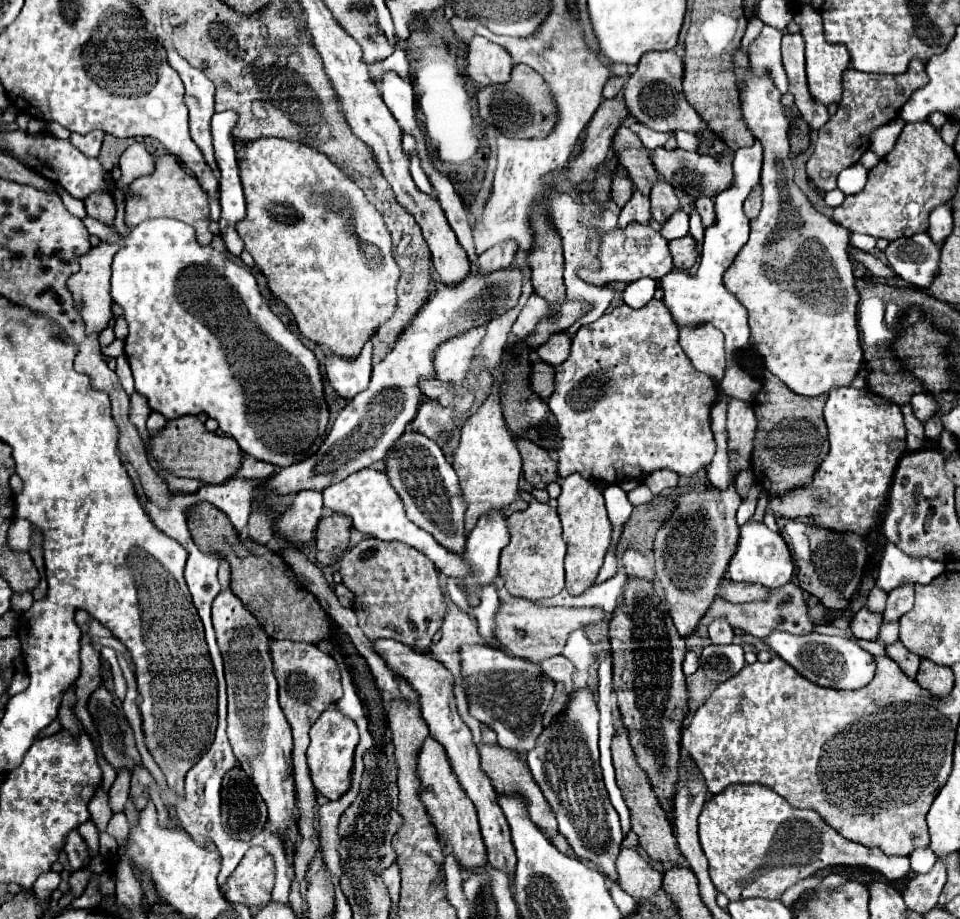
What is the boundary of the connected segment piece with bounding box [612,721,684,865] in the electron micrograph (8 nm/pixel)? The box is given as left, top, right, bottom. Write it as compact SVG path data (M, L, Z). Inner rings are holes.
M618 721L618 735L614 735L612 759L614 759L614 767L616 767L616 781L618 781L618 787L622 789L624 801L632 813L632 831L638 835L640 847L648 853L648 857L652 861L660 861L666 865L680 865L684 859L682 859L682 853L678 849L678 843L676 843L676 837L672 831L672 823L666 817L664 809L658 805L658 799L652 795L654 791L648 783L646 773L636 763L636 755L630 747L630 741L628 741L628 735L626 735L622 721Z

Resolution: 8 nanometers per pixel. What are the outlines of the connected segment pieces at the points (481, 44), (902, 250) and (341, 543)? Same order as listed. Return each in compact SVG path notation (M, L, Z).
M474 37L468 47L468 77L480 87L492 83L508 83L512 71L510 55L484 37Z
M928 233L896 239L884 253L894 273L918 289L928 289L938 273L940 247L932 243Z
M330 513L316 527L316 563L334 567L350 543L352 519L344 513Z

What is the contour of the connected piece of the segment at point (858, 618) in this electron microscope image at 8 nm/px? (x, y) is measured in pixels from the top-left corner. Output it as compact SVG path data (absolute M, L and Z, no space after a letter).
M862 607L854 615L854 619L850 623L850 629L852 629L854 637L876 641L878 631L880 631L880 625L882 625L882 615L880 613L874 613L874 611L866 609L866 607Z

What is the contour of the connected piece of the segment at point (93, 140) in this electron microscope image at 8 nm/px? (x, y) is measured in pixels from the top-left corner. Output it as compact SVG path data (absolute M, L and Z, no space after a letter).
M92 131L90 135L78 135L78 133L72 133L70 143L72 143L76 149L80 149L86 157L98 157L102 139L104 139L104 133L102 133L102 131Z

